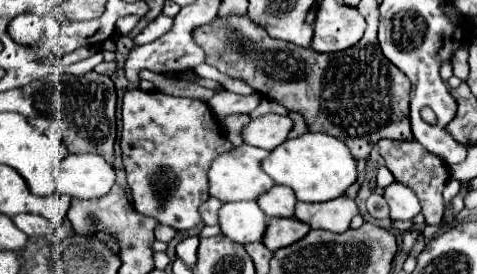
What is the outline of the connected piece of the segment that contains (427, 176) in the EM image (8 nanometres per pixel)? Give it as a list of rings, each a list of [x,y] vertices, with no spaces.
[[[381,140],[379,142],[379,152],[385,160],[385,166],[395,176],[395,180],[405,184],[407,188],[411,188],[415,192],[415,196],[419,198],[421,214],[425,216],[425,222],[437,226],[443,218],[443,196],[441,196],[441,192],[443,192],[443,186],[447,182],[447,164],[439,156],[427,152],[421,144],[417,144],[417,140],[413,140],[413,142]]]

